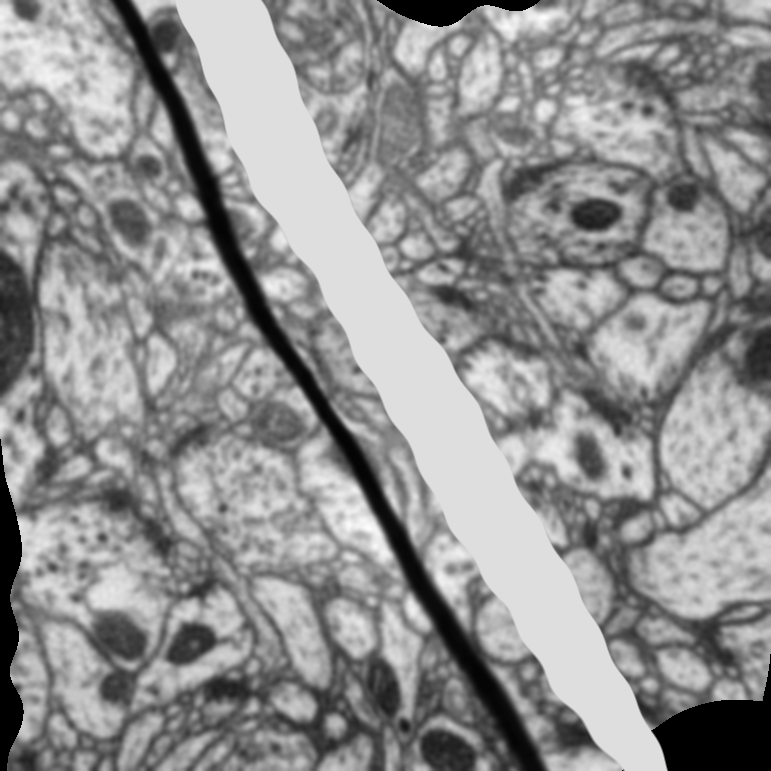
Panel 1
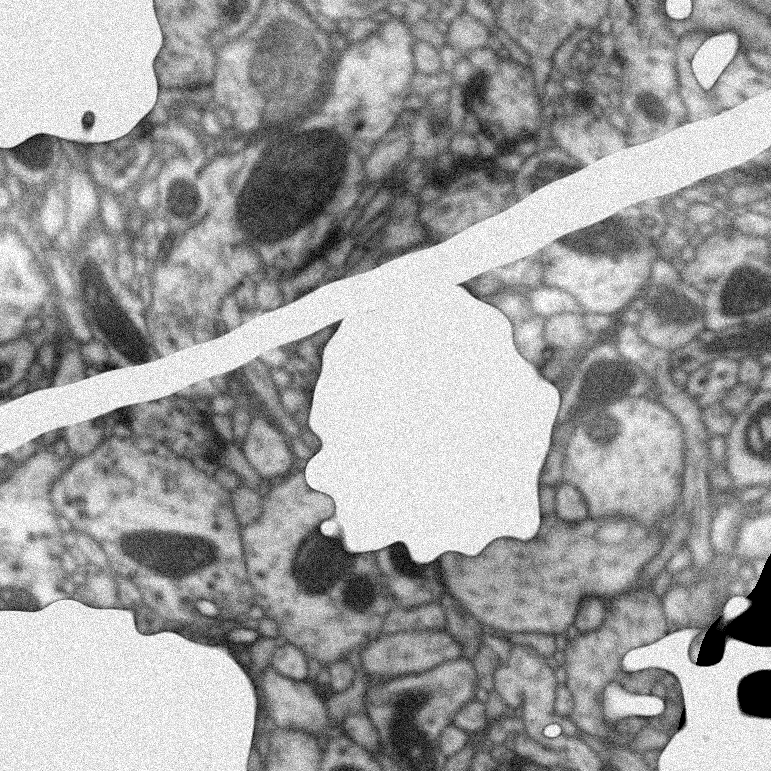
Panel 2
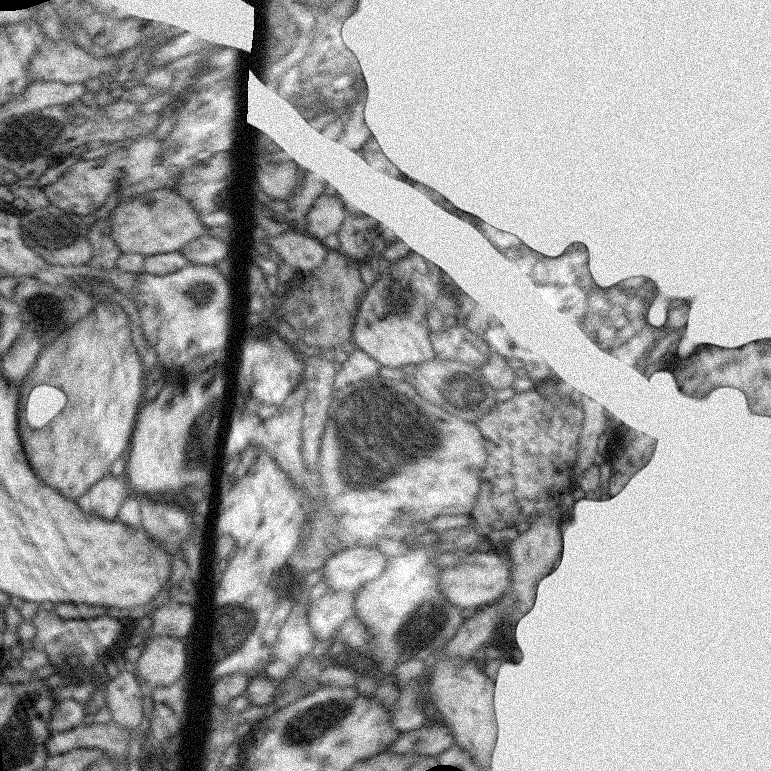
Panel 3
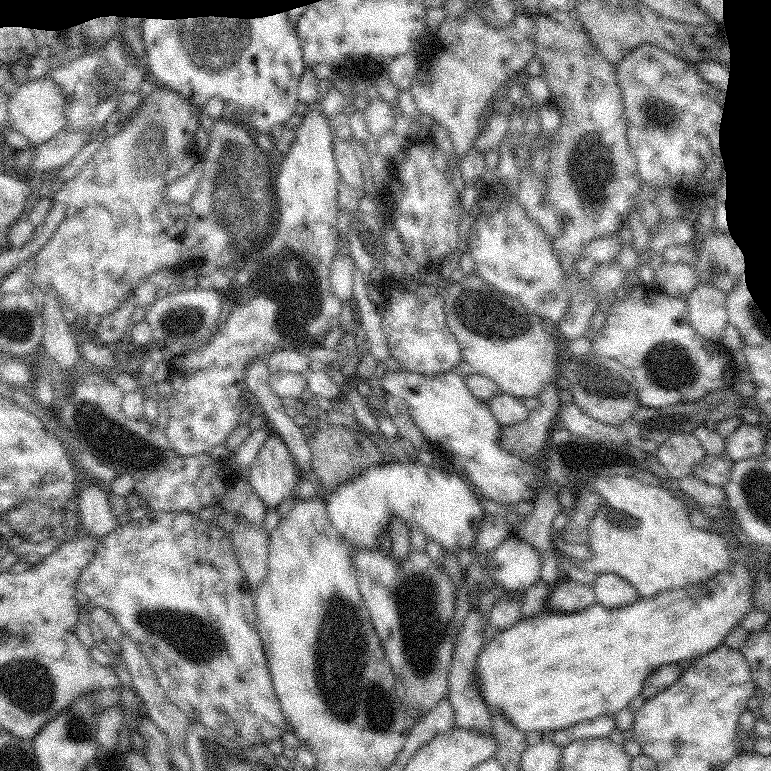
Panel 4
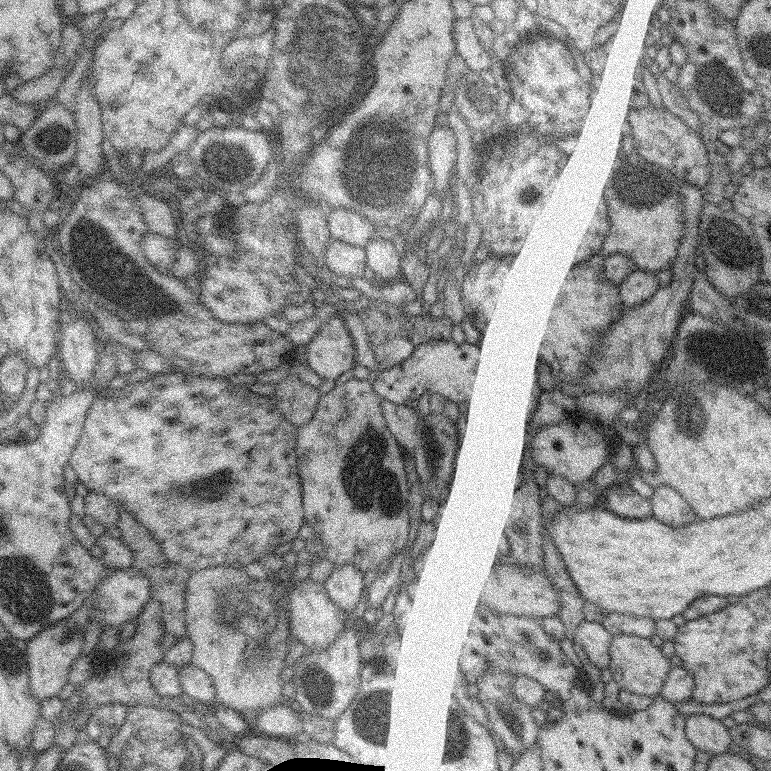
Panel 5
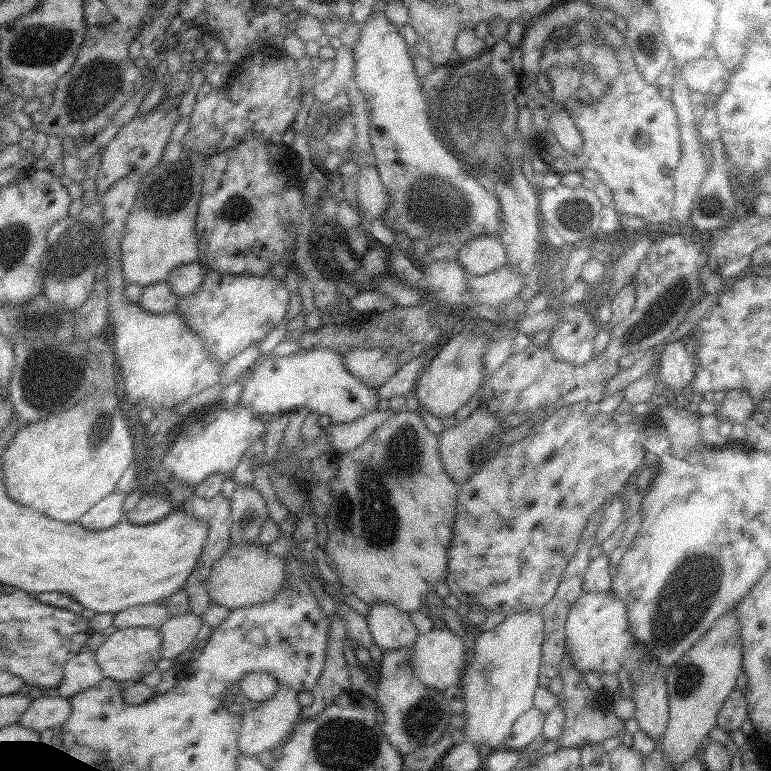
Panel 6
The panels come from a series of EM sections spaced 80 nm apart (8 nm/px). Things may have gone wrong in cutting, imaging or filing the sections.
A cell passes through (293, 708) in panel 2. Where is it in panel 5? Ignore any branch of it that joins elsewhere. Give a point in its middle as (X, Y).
(312, 618)

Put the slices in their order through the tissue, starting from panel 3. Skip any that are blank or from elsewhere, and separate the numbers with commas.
3, 1, 6, 5, 4, 2

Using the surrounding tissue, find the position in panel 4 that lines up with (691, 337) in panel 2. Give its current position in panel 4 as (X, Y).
(638, 417)

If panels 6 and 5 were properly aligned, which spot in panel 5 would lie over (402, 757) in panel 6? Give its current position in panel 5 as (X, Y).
(330, 719)

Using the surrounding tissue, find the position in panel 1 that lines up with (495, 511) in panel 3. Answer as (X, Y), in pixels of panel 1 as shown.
(309, 548)

